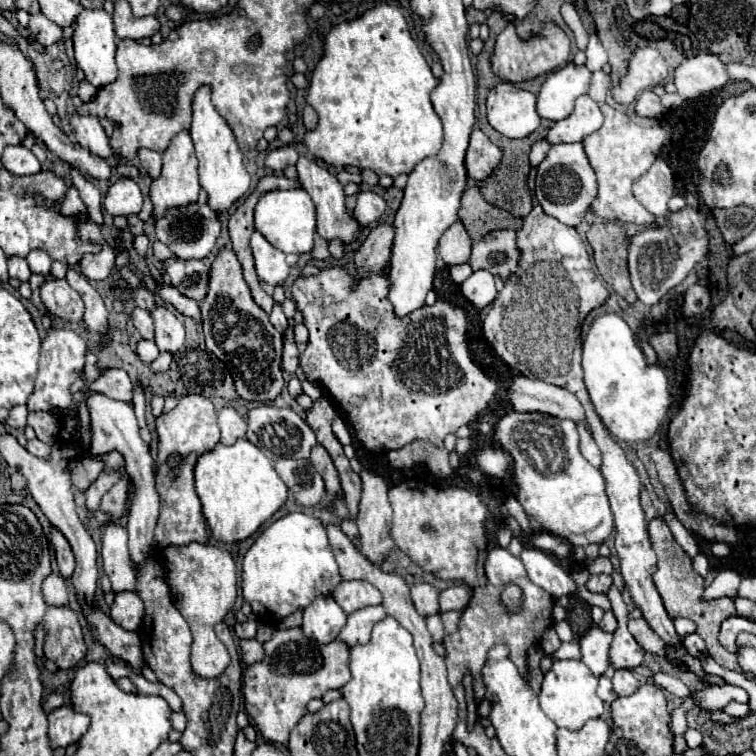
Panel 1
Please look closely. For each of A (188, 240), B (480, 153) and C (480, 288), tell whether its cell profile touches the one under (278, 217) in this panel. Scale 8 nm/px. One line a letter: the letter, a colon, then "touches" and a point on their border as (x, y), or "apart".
A: apart
B: apart
C: apart

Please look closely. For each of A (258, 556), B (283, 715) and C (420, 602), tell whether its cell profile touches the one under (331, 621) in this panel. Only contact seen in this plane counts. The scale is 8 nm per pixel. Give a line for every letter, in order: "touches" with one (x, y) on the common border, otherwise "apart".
A: touches (316, 598)
B: touches (313, 639)
C: apart

